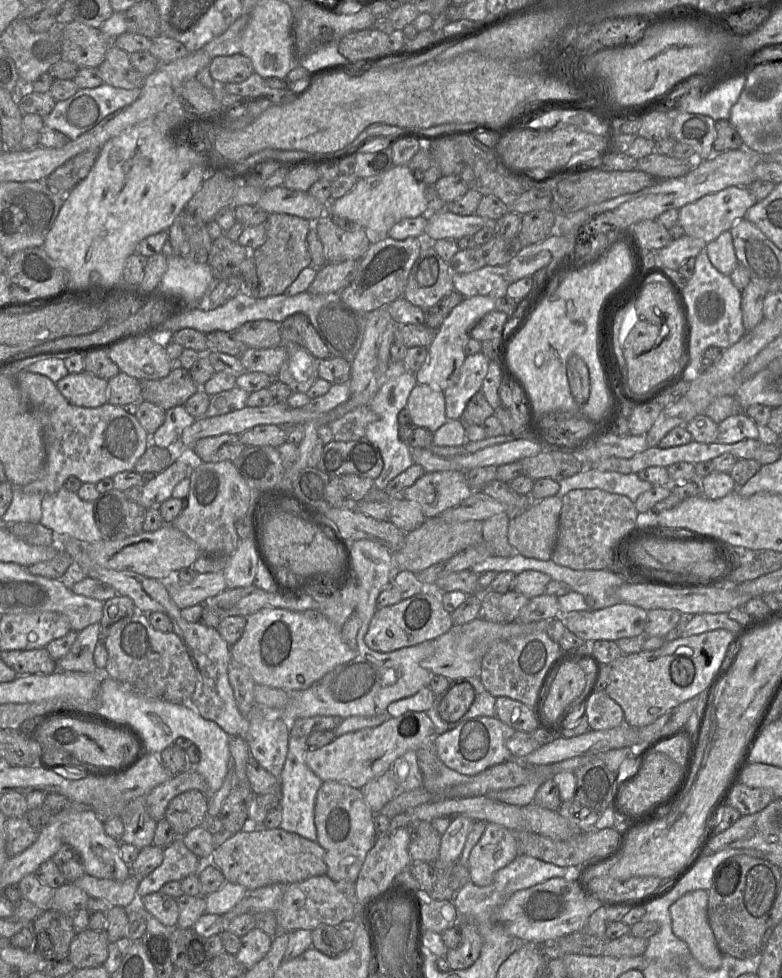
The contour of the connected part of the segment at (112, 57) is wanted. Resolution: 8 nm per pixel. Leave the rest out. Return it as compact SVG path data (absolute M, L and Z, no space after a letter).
M111 42L104 61L97 69L103 83L127 90L141 88L145 78L133 68L130 55Z

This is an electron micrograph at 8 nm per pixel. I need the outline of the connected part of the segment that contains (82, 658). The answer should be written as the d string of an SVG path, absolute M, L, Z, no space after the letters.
M94 623L78 632L77 638L69 652L58 661L58 669L63 671L94 672L97 668L93 653L101 640L99 623Z

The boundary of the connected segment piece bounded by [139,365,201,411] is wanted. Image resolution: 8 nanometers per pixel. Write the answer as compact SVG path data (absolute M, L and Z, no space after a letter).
M175 365L171 372L159 380L139 380L142 399L155 404L164 411L185 402L201 389L193 380L190 371Z

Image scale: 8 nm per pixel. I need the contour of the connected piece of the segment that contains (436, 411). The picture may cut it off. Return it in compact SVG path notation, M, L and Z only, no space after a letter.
M417 384L408 397L406 408L416 427L433 433L448 420L444 391L437 386Z

